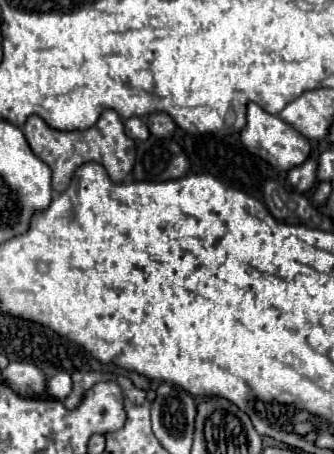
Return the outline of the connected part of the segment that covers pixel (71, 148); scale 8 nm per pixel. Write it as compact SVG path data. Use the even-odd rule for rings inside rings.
M110 109L104 111L100 115L98 123L84 131L56 131L56 129L48 127L38 115L32 115L24 123L22 131L24 131L24 137L30 145L30 149L34 151L34 155L52 169L52 189L56 193L66 191L74 171L80 165L90 163L90 161L100 163L108 171L112 183L122 183L126 179L126 175L132 171L136 147L134 147L134 141L126 137L122 119L118 117L116 111L110 111Z

